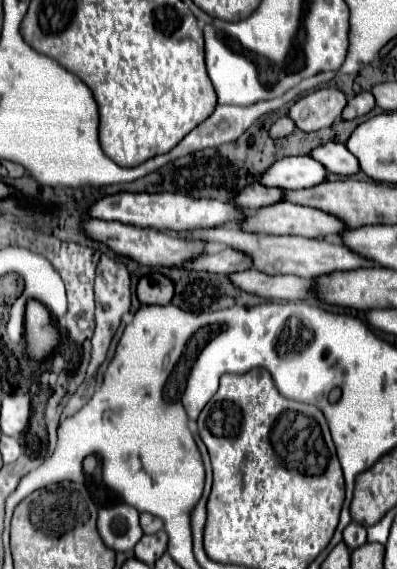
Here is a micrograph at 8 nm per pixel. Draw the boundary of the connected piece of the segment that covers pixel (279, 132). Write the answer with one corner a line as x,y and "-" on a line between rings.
283,116
283,118
279,118
279,120
275,120
275,122
271,124
271,128
269,128
269,136
271,136
271,138
283,138
283,136
293,134
295,130
297,130
295,124
293,124
287,116

